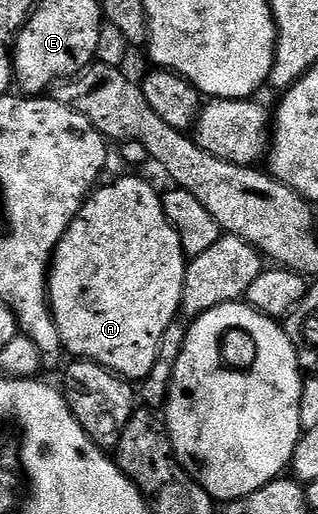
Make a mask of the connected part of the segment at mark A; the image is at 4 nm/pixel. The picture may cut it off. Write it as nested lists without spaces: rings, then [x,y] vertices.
[[[120,177],[103,185],[85,201],[52,252],[48,303],[64,349],[72,352],[73,358],[98,363],[129,383],[142,383],[150,375],[154,359],[158,359],[162,331],[181,312],[186,258],[182,243],[164,214],[161,194],[150,182],[140,177]]]

